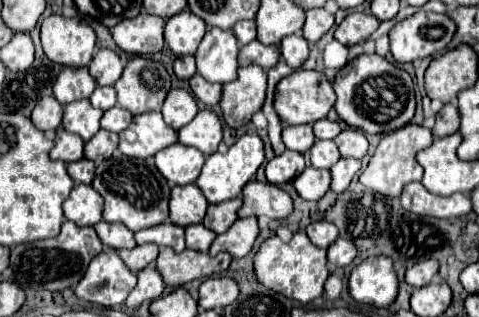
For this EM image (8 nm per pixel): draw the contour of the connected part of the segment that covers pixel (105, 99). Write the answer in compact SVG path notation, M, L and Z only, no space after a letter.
M97 86L95 92L91 94L89 102L99 108L99 110L109 110L117 104L117 94L115 94L115 88L113 86Z

